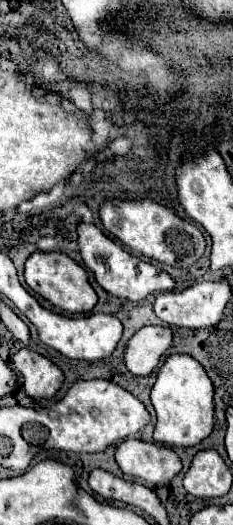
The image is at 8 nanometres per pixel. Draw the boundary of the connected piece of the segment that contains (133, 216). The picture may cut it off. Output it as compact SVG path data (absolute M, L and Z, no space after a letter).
M150 200L104 202L100 208L100 220L102 220L104 228L110 234L114 234L122 244L130 246L134 252L138 252L150 260L156 260L156 262L162 262L168 266L188 268L200 260L200 256L204 254L204 248L206 248L206 238L196 224L178 218L168 208L164 208L156 202L150 202Z

